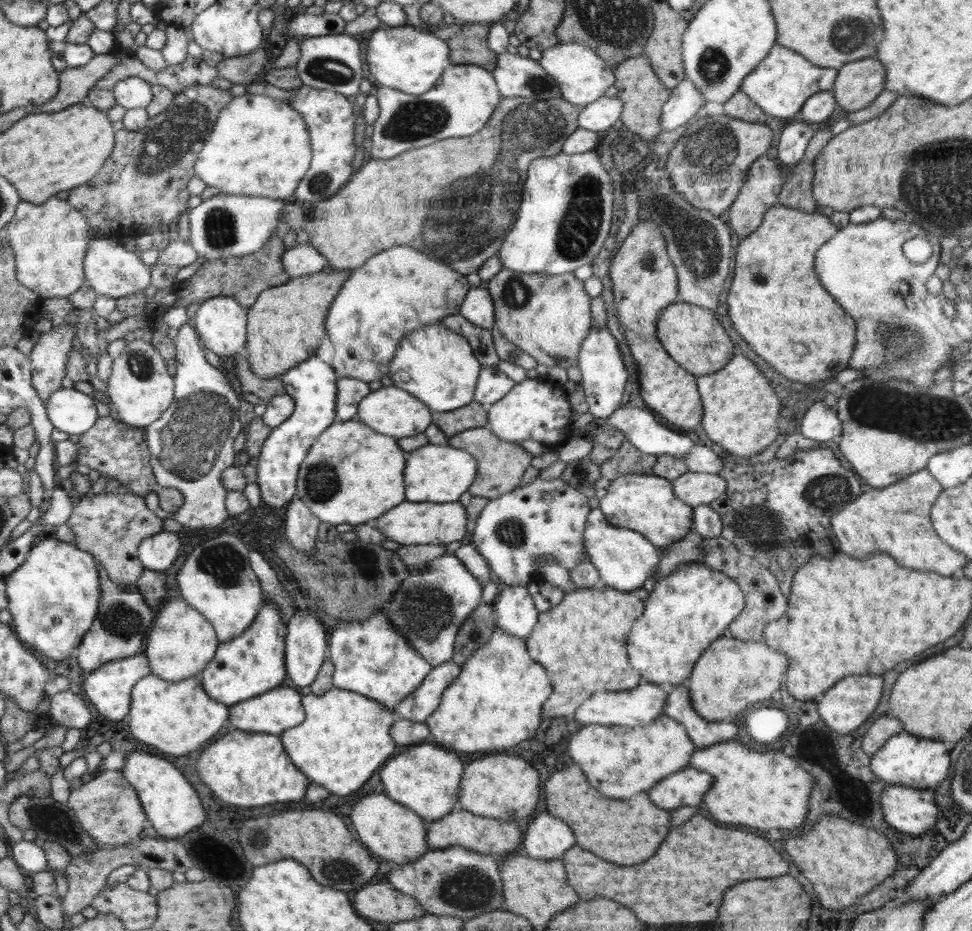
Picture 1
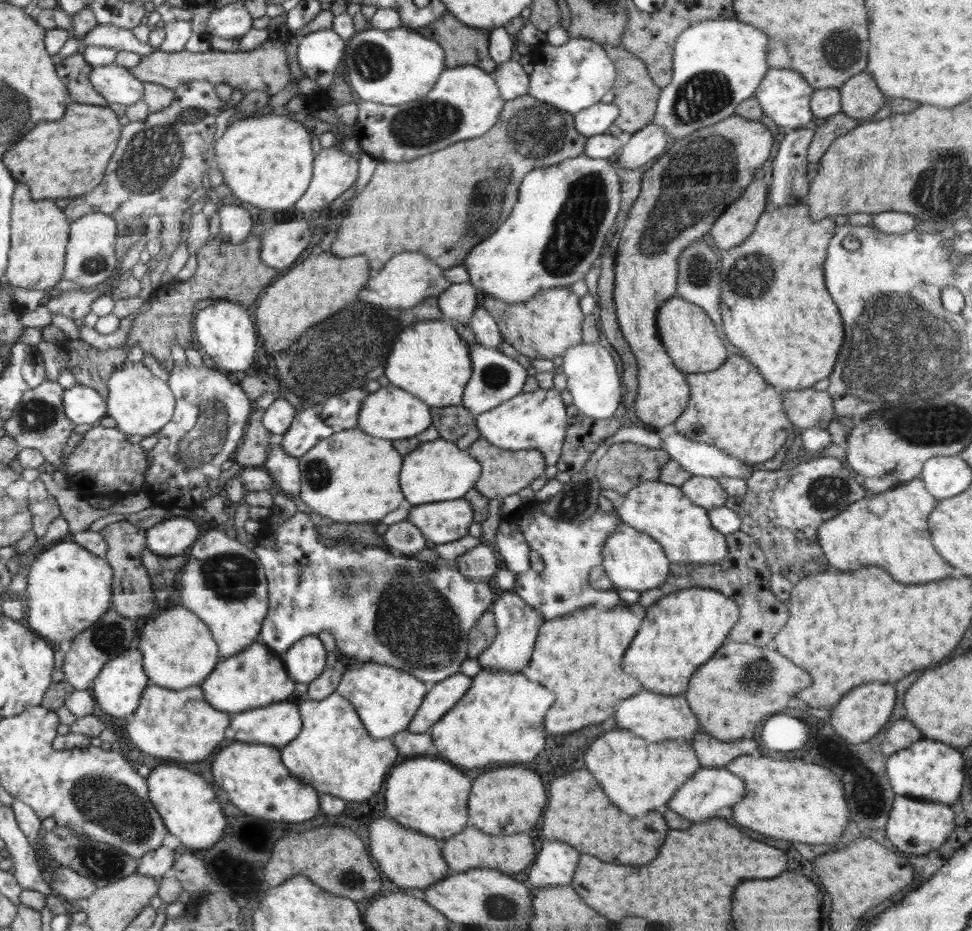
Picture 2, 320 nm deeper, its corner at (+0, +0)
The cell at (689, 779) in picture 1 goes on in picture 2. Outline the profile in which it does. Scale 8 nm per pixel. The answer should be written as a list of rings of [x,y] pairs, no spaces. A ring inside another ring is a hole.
[[[701,767],[676,791],[668,808],[694,823],[708,822],[718,816],[720,808],[738,804],[744,798],[745,788],[744,779],[724,767]]]

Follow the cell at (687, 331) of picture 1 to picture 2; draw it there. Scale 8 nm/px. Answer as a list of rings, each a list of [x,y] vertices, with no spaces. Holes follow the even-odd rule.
[[[672,297],[658,309],[656,326],[662,346],[678,370],[687,374],[712,372],[722,366],[730,356],[724,346],[718,328],[714,326],[706,311],[690,301]]]

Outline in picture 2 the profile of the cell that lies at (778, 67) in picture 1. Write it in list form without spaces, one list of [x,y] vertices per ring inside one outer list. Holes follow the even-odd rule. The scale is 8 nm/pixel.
[[[769,68],[758,85],[754,97],[760,103],[763,114],[769,116],[775,124],[787,131],[788,129],[808,128],[817,123],[809,105],[814,91],[799,72],[789,68]]]

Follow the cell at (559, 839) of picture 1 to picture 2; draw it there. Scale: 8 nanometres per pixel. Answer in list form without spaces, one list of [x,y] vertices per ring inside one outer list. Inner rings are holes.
[[[544,839],[542,849],[530,865],[528,879],[533,888],[549,886],[571,886],[572,876],[578,864],[578,852],[562,842],[548,842]]]

